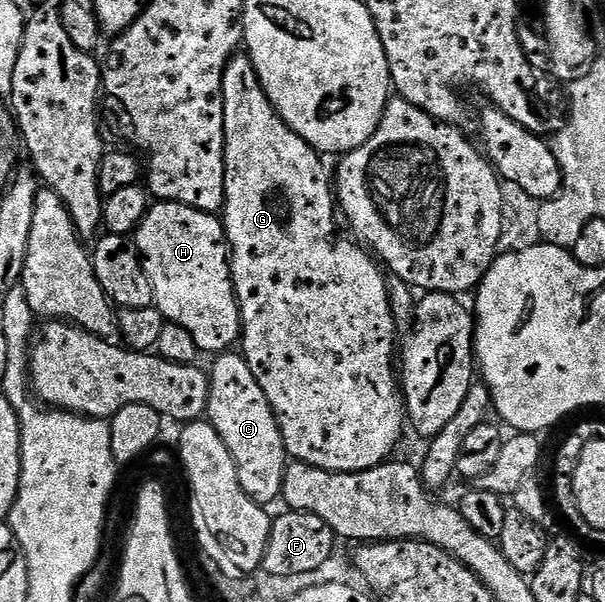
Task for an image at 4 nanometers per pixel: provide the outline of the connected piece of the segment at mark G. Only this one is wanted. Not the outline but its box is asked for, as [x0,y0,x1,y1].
[223,54,407,472]

